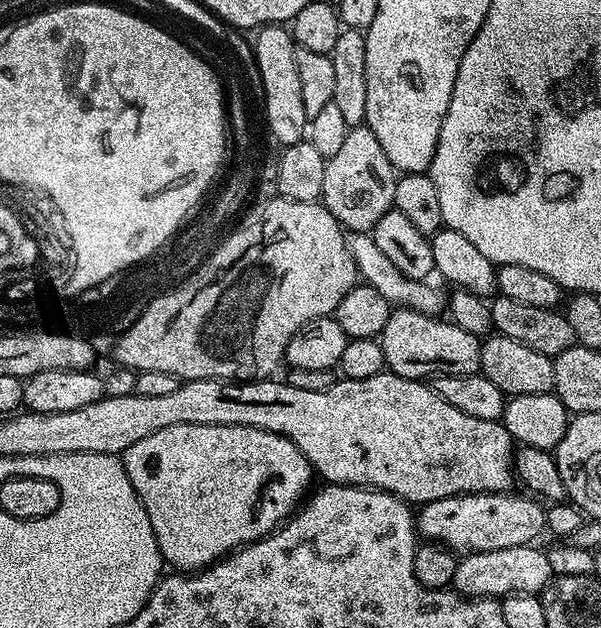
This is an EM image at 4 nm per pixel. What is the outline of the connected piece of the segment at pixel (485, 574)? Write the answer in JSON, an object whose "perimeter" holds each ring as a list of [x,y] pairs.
{"perimeter":[[[523,544],[510,546],[506,550],[486,550],[463,557],[454,570],[451,587],[469,598],[505,598],[516,593],[543,593],[554,577],[547,551],[543,547],[536,547]]]}

